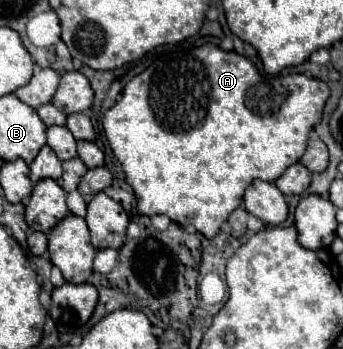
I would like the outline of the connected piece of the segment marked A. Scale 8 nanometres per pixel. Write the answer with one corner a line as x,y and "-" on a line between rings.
205,44
195,50
175,52
173,62
157,60
131,78
121,100
105,112
103,130
113,154
125,170
127,184
137,196
139,214
167,214
175,224
191,224
205,238
213,238
229,214
241,204
245,188
255,178
275,182
291,164
299,162
309,132
323,116
327,98
327,84
317,78
307,78
305,74
277,76
273,92
273,86
269,90
269,82
257,72
251,60
237,52
225,52
215,44

